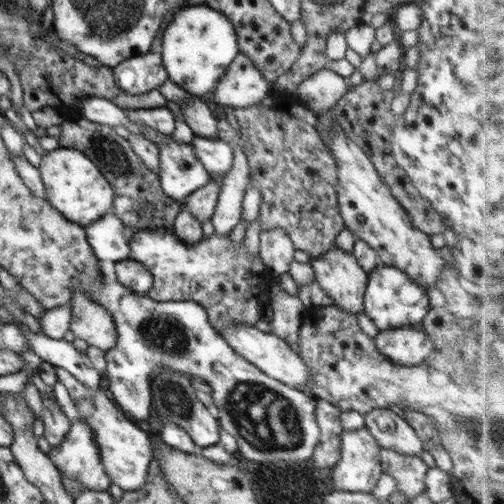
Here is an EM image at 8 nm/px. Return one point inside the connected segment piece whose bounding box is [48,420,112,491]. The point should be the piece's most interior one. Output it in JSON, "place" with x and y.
{"place":[78,456]}

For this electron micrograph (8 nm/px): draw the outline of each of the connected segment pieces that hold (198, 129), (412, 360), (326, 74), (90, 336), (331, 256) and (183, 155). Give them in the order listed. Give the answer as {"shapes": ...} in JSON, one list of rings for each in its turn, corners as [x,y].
{"shapes":[[[[191,95],[188,102],[180,104],[183,120],[190,126],[195,136],[204,136],[204,138],[218,138],[220,127],[218,120],[212,115],[206,102],[200,100],[200,97]]],[[[421,324],[379,330],[374,342],[382,355],[404,366],[420,365],[436,351]]],[[[328,68],[308,76],[294,91],[315,114],[325,113],[348,90],[348,80]]],[[[76,291],[72,297],[71,311],[69,329],[75,338],[82,338],[88,346],[98,347],[105,353],[116,346],[116,323],[108,309],[82,291]]],[[[340,247],[313,257],[310,262],[314,276],[334,305],[348,311],[348,314],[364,312],[364,293],[368,273],[364,271],[356,255]]],[[[132,124],[132,127],[136,133],[140,132],[146,140],[150,140],[158,146],[158,152],[160,152],[160,172],[158,176],[163,191],[170,198],[183,204],[192,192],[202,188],[212,178],[196,157],[196,151],[192,148],[192,143],[177,142],[172,138],[172,135],[161,133],[146,127],[146,125]]]]}

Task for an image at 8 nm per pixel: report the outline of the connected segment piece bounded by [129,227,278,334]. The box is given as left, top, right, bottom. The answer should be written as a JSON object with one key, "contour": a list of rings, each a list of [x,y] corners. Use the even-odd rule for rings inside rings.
{"contour":[[[164,227],[140,230],[129,240],[132,259],[140,261],[152,273],[154,284],[148,296],[157,301],[192,301],[200,304],[218,334],[228,324],[255,325],[260,308],[270,300],[272,282],[278,276],[267,268],[259,255],[250,255],[244,240],[236,246],[228,233],[213,233],[196,243],[186,244],[176,233]]]}

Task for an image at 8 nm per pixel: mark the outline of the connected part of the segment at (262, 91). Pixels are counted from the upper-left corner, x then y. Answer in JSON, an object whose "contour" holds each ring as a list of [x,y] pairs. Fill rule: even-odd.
{"contour":[[[238,53],[212,90],[214,101],[230,109],[249,107],[269,100],[269,80],[245,54]]]}

